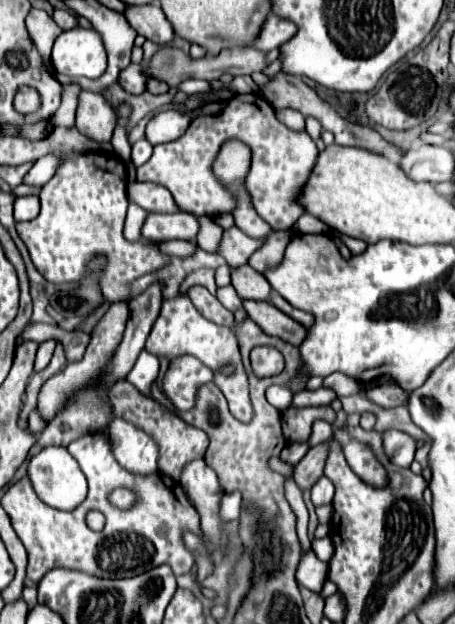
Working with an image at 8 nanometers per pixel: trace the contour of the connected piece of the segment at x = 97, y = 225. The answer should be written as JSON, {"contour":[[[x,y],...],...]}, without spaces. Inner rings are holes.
{"contour":[[[70,150],[54,156],[60,160],[60,166],[40,192],[40,214],[30,222],[16,224],[34,266],[52,284],[78,282],[86,272],[88,260],[96,254],[104,254],[108,258],[108,266],[102,274],[104,296],[111,303],[130,302],[130,284],[144,274],[168,266],[170,258],[160,252],[162,242],[146,238],[128,242],[124,238],[124,218],[128,208],[124,162],[112,152]]]}

